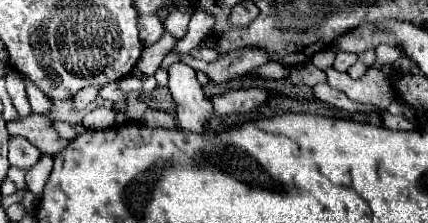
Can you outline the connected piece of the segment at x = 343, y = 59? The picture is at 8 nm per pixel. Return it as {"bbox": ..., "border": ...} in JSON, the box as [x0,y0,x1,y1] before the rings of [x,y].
{"bbox":[333,52,357,72],"border":[[[337,52],[337,58],[333,62],[333,68],[339,72],[347,72],[349,66],[353,66],[357,62],[355,54],[347,54],[347,52]]]}

